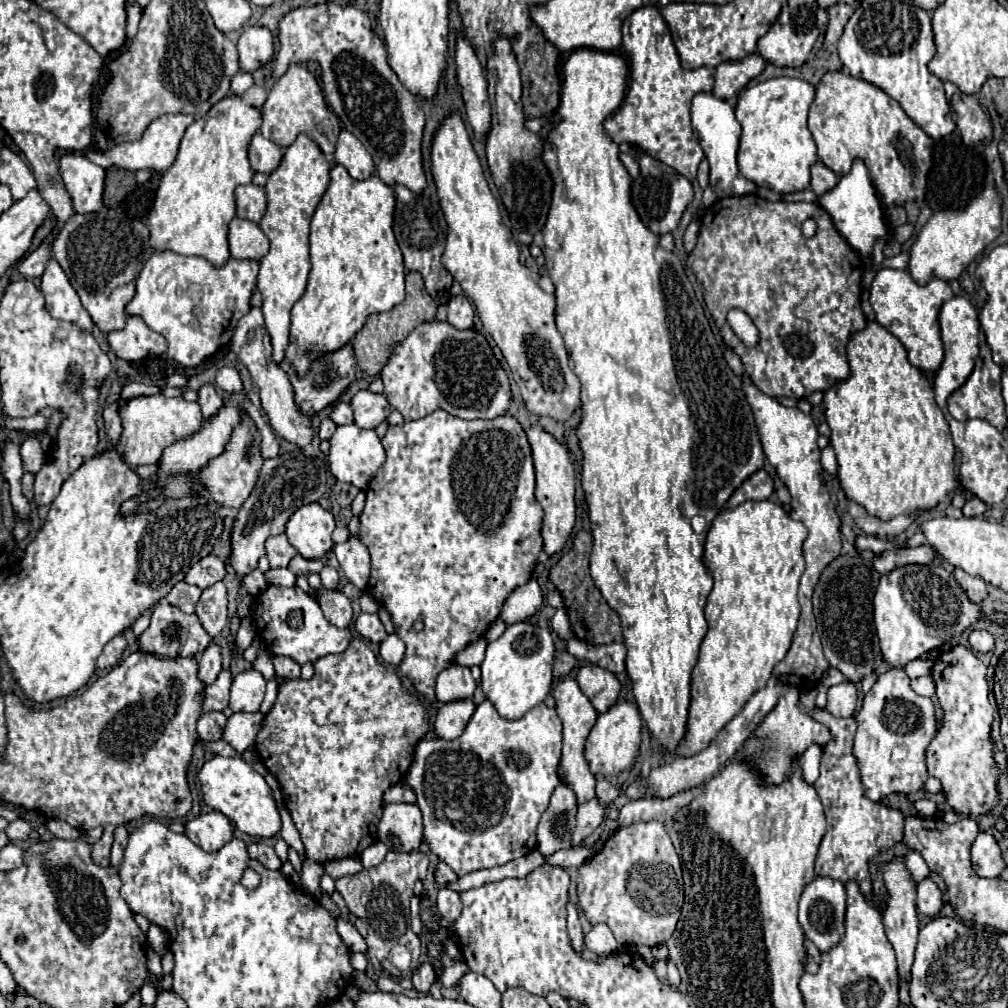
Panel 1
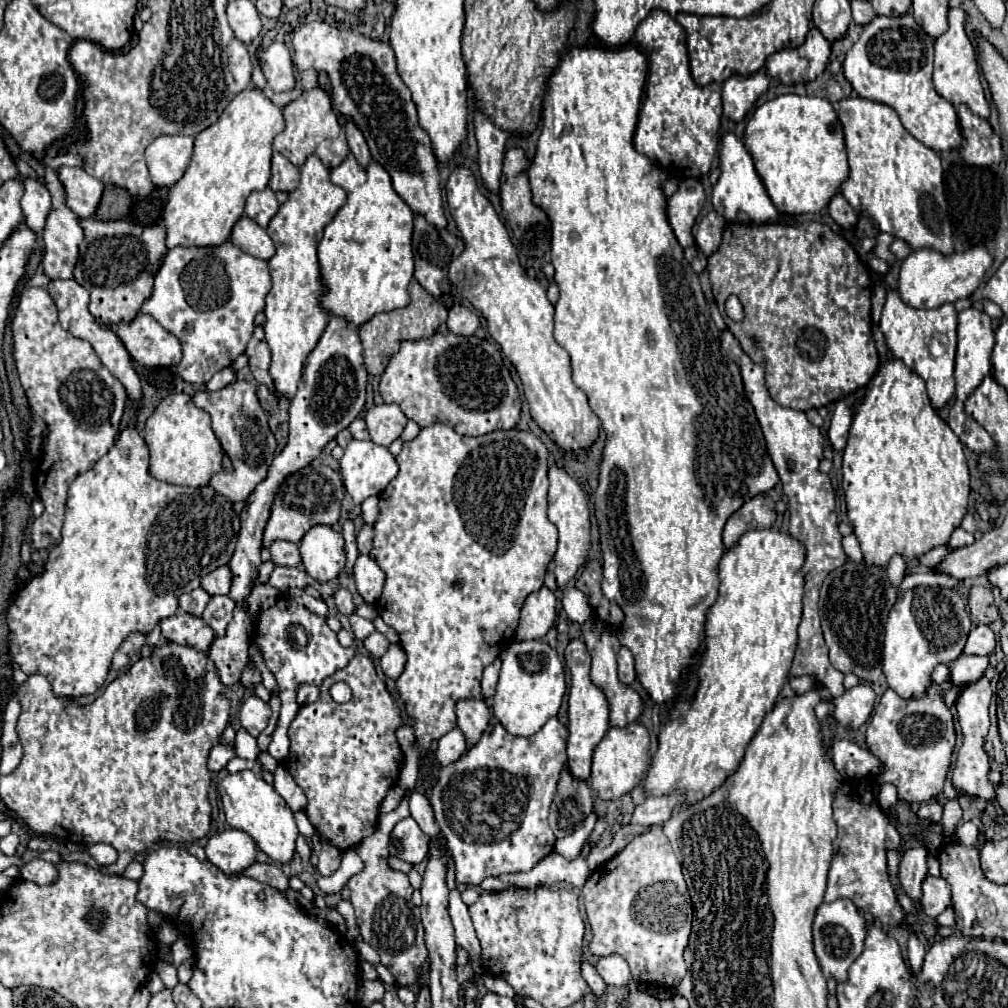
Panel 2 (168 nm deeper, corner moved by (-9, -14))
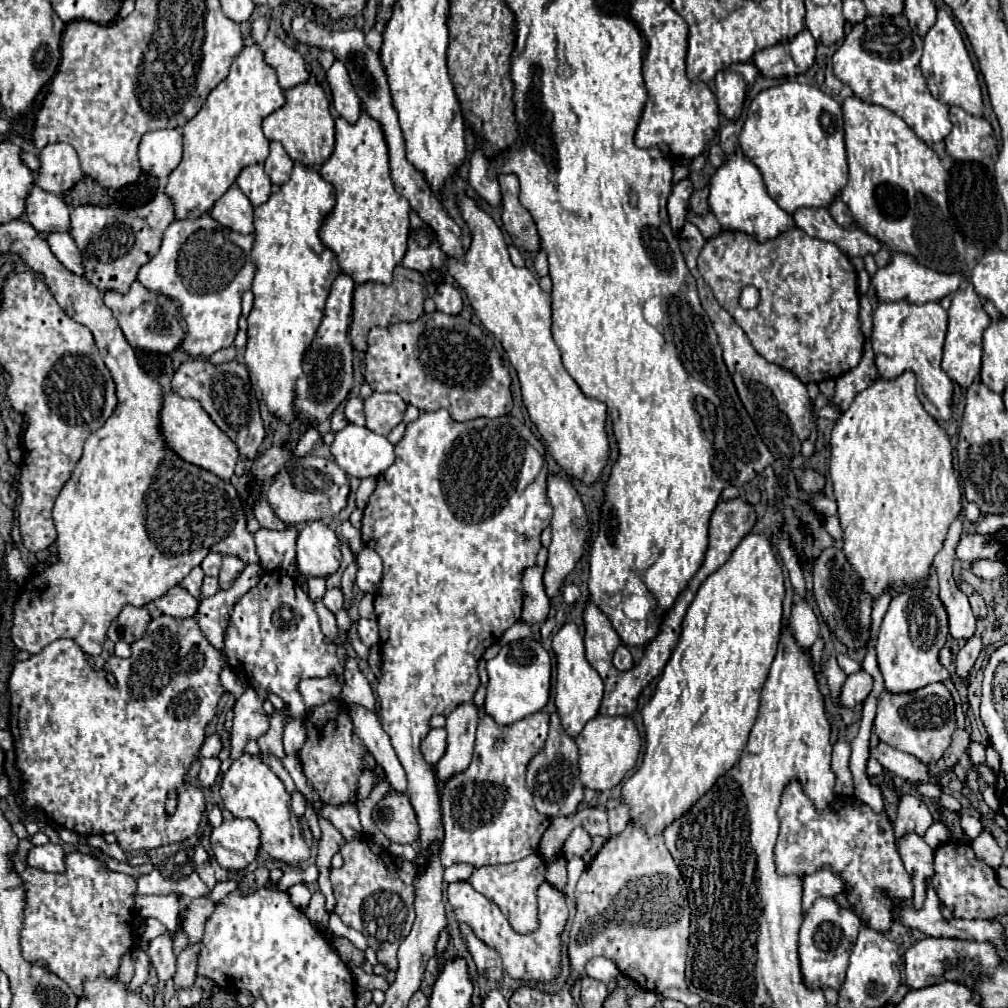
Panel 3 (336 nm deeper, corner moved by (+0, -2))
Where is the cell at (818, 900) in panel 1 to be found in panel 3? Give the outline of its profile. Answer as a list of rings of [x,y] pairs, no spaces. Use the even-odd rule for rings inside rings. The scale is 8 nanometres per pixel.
[[[832,897],[816,899],[816,903],[806,911],[804,923],[800,927],[800,941],[798,941],[800,967],[808,987],[812,989],[840,987],[848,969],[848,957],[852,953],[852,945],[856,941],[860,927],[862,927],[860,917],[852,909],[840,907]]]

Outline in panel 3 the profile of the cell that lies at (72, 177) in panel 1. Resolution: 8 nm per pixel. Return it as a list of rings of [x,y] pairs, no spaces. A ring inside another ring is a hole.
[[[52,143],[40,153],[40,173],[36,183],[54,195],[68,193],[84,177],[72,145]]]

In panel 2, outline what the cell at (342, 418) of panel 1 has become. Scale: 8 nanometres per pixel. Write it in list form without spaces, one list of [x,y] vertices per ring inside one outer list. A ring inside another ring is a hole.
[[[357,417],[351,425],[349,425],[349,431],[355,439],[369,439],[369,433],[367,433],[367,425],[363,421],[363,417]]]

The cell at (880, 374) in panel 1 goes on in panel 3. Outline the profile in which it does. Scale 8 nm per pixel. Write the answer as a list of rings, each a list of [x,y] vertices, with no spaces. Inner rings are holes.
[[[912,371],[902,373],[896,379],[882,379],[878,377],[866,391],[858,393],[856,399],[852,401],[850,409],[846,413],[840,415],[840,419],[834,425],[832,431],[832,457],[830,457],[830,479],[834,483],[834,495],[838,501],[838,517],[840,517],[840,525],[844,531],[844,555],[848,557],[848,561],[852,563],[854,571],[860,573],[862,587],[864,591],[868,591],[872,597],[878,597],[886,585],[890,585],[892,589],[898,589],[902,583],[918,583],[926,579],[926,573],[932,565],[934,555],[940,551],[944,539],[946,539],[946,531],[948,525],[952,523],[952,519],[962,511],[962,493],[960,493],[960,485],[958,485],[958,477],[954,471],[954,463],[952,463],[952,445],[948,439],[948,433],[938,425],[938,421],[934,417],[930,417],[922,403],[916,397],[916,375]]]

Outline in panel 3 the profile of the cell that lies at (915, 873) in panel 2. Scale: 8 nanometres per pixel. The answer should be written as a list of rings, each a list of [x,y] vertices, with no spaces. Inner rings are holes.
[[[916,795],[902,797],[898,807],[898,819],[894,821],[896,845],[898,845],[898,839],[902,839],[908,833],[916,833],[922,837],[932,823],[934,823],[934,817],[920,797]]]

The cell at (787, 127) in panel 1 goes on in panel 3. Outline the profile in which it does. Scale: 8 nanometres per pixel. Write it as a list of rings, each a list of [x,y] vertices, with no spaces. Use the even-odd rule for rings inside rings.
[[[786,81],[760,91],[748,107],[748,117],[740,133],[740,149],[760,169],[768,195],[786,213],[794,213],[800,207],[828,207],[828,203],[832,203],[836,193],[848,181],[842,107],[836,99],[808,84]]]

